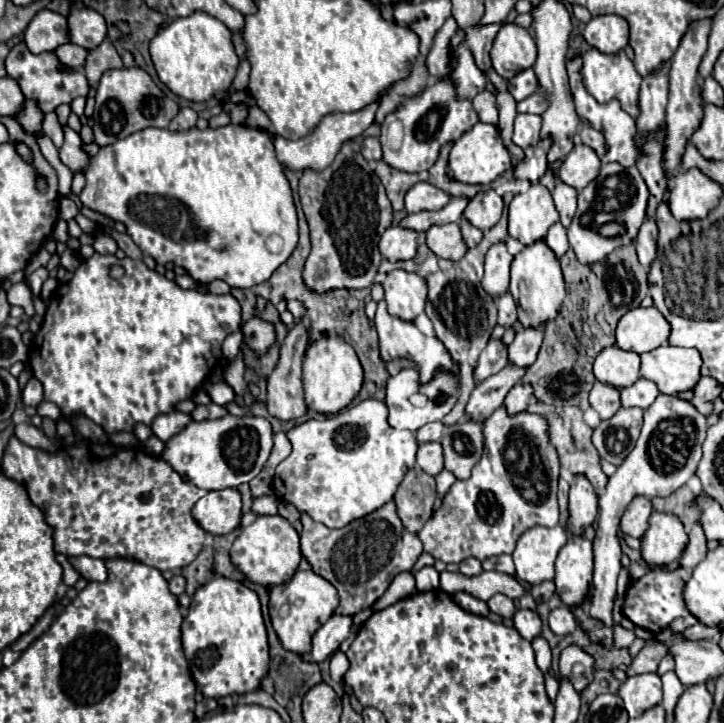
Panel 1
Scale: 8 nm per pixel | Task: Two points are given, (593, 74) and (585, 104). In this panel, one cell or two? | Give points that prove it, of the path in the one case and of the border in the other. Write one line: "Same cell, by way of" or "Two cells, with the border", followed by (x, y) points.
Two cells, with the border (583, 54), (581, 77), (583, 78), (585, 89), (600, 104), (620, 103), (622, 108), (635, 119)

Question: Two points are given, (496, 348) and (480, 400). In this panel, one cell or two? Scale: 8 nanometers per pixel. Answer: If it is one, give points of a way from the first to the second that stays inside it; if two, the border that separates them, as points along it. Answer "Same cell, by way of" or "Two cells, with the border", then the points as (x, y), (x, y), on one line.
Two cells, with the border (477, 383), (492, 377), (510, 364)

